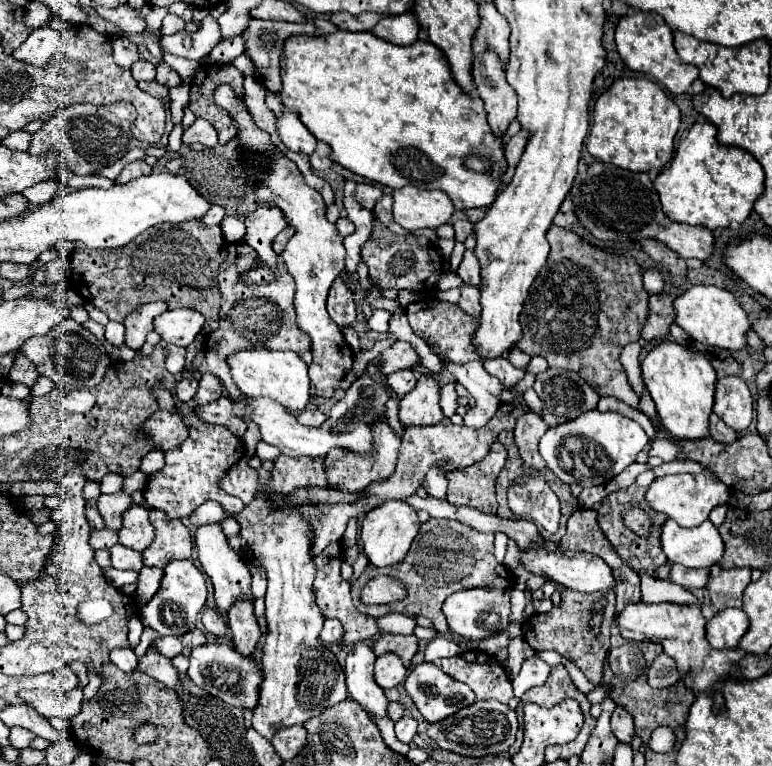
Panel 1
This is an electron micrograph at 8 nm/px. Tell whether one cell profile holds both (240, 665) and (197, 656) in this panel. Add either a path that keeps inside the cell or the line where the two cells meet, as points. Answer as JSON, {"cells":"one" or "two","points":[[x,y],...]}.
{"cells":"one","points":[[218,655]]}

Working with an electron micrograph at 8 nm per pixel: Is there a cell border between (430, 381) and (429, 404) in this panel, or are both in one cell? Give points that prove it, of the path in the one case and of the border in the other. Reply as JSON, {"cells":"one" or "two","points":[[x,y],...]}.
{"cells":"one","points":[[431,393]]}

